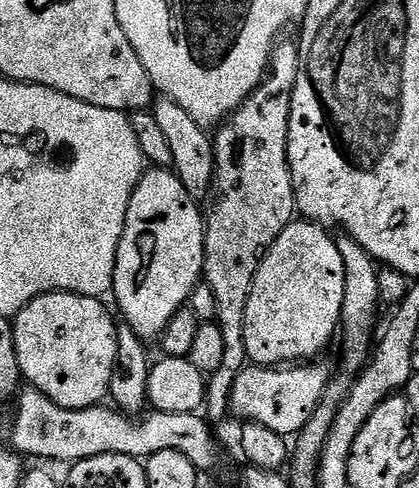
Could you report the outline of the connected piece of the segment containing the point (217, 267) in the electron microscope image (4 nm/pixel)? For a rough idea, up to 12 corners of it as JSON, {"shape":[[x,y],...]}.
{"shape":[[299,45],[214,133],[203,280],[225,342],[205,416],[248,367],[259,263],[296,219],[287,157]]}

